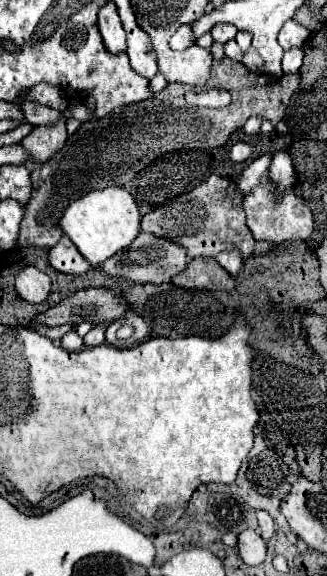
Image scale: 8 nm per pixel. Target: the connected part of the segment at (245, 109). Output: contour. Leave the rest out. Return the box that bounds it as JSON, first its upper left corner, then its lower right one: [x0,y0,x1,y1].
[17,58,299,248]

